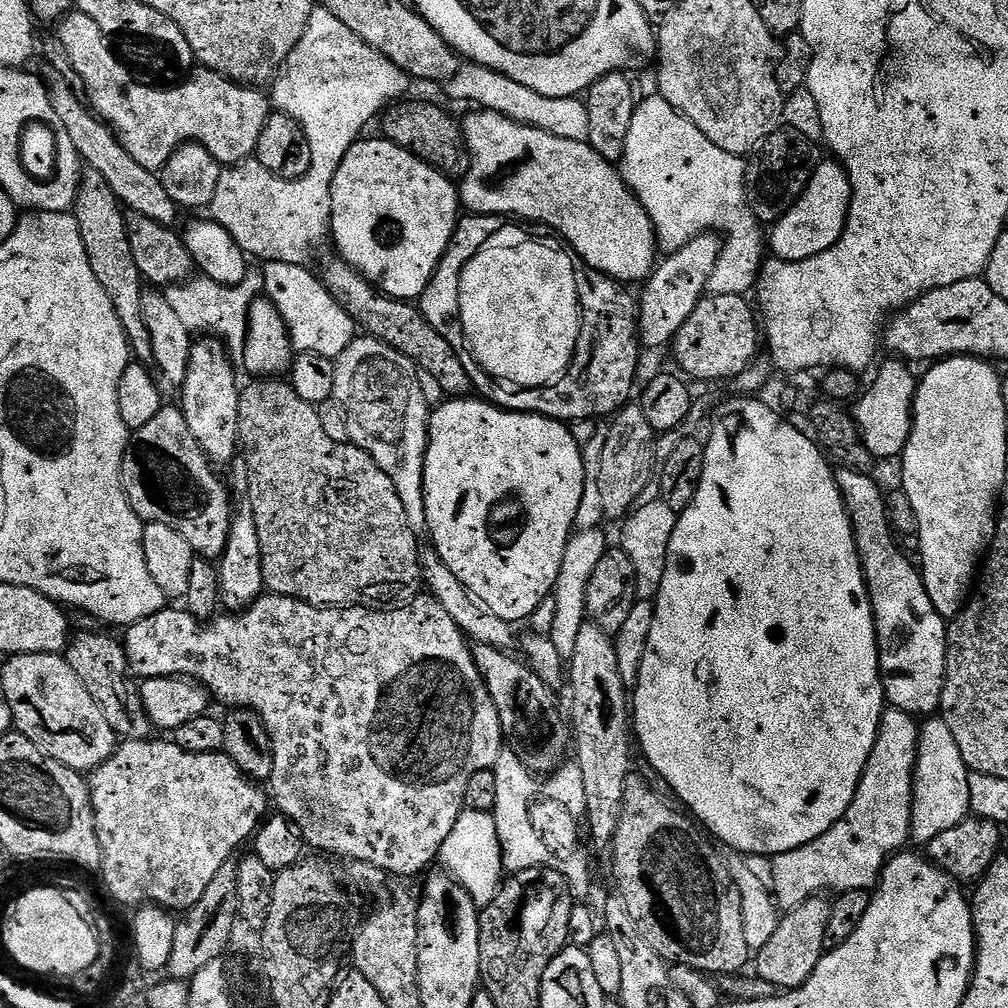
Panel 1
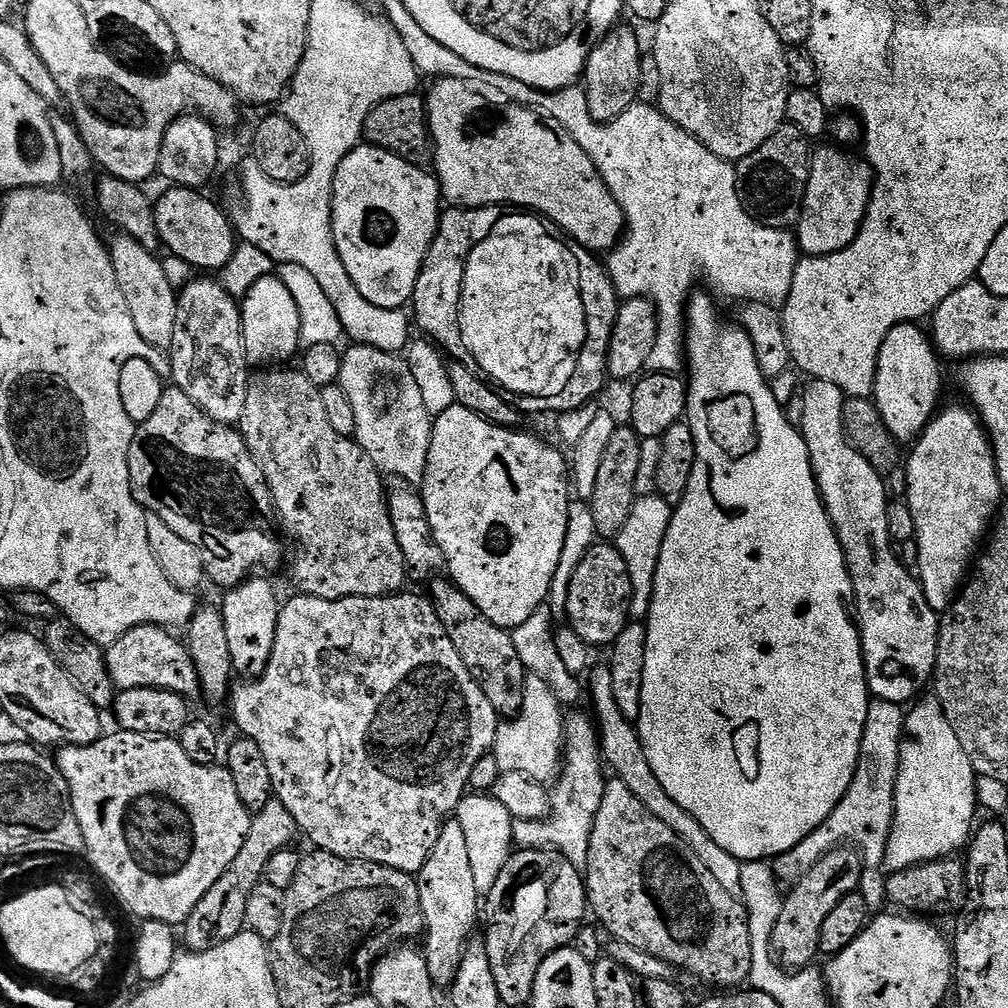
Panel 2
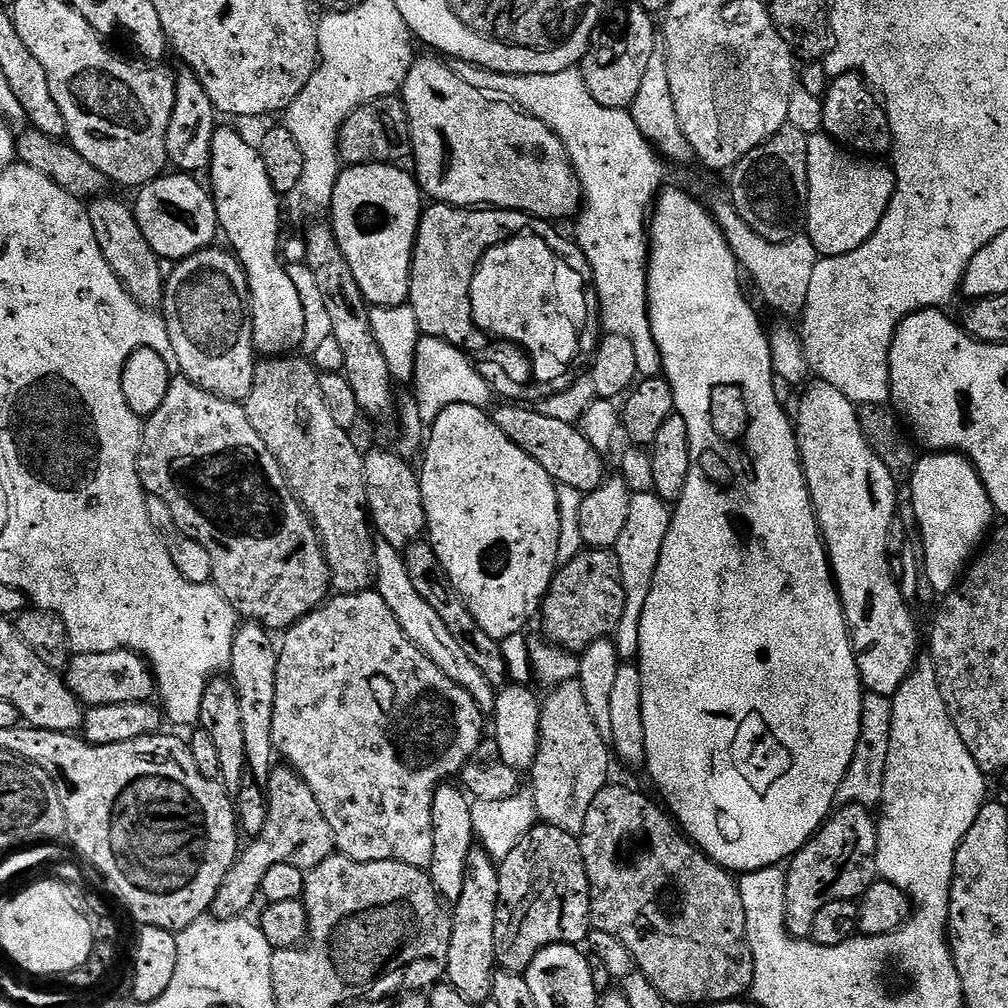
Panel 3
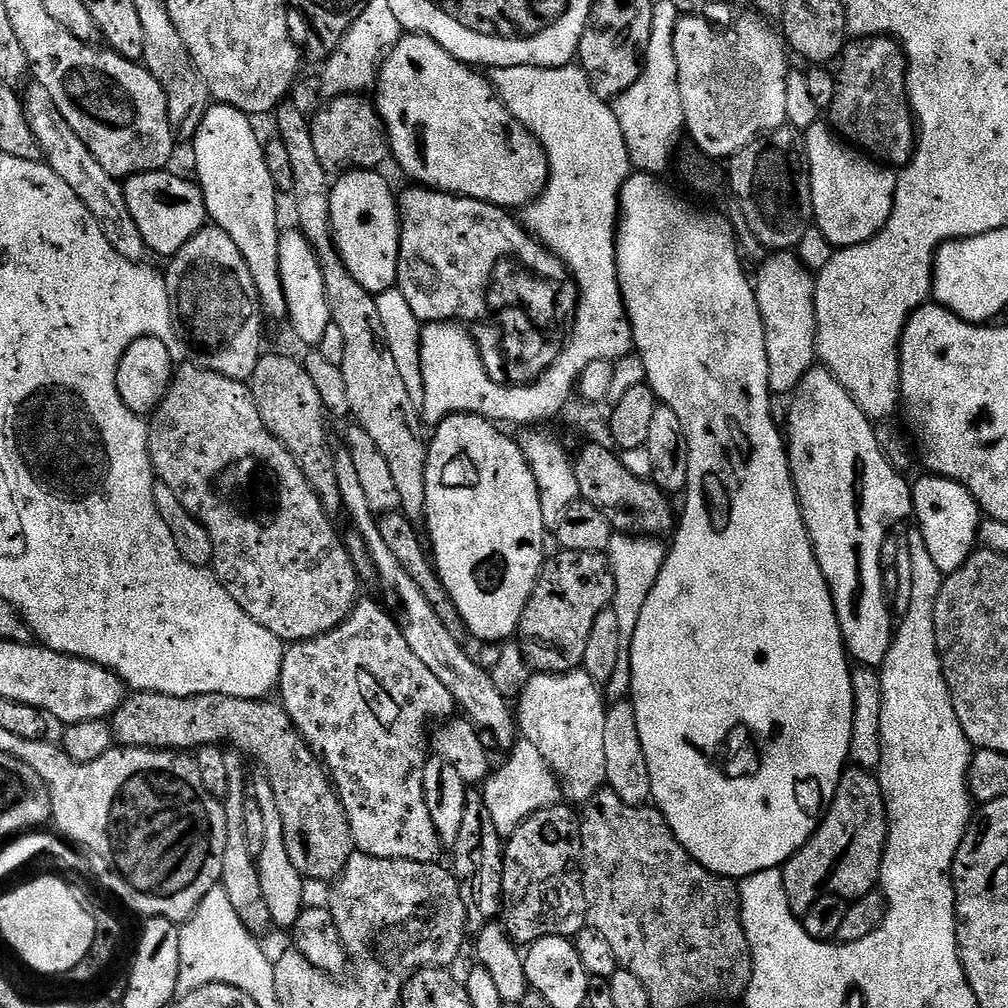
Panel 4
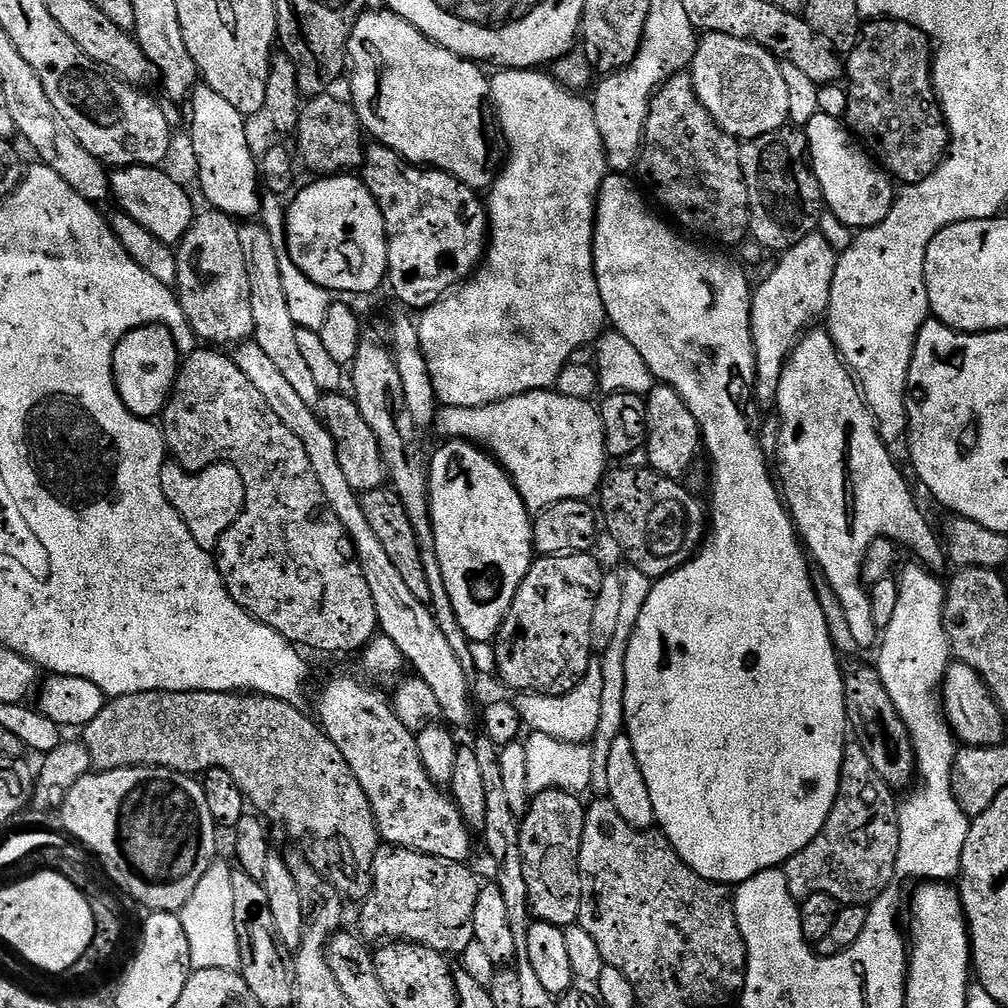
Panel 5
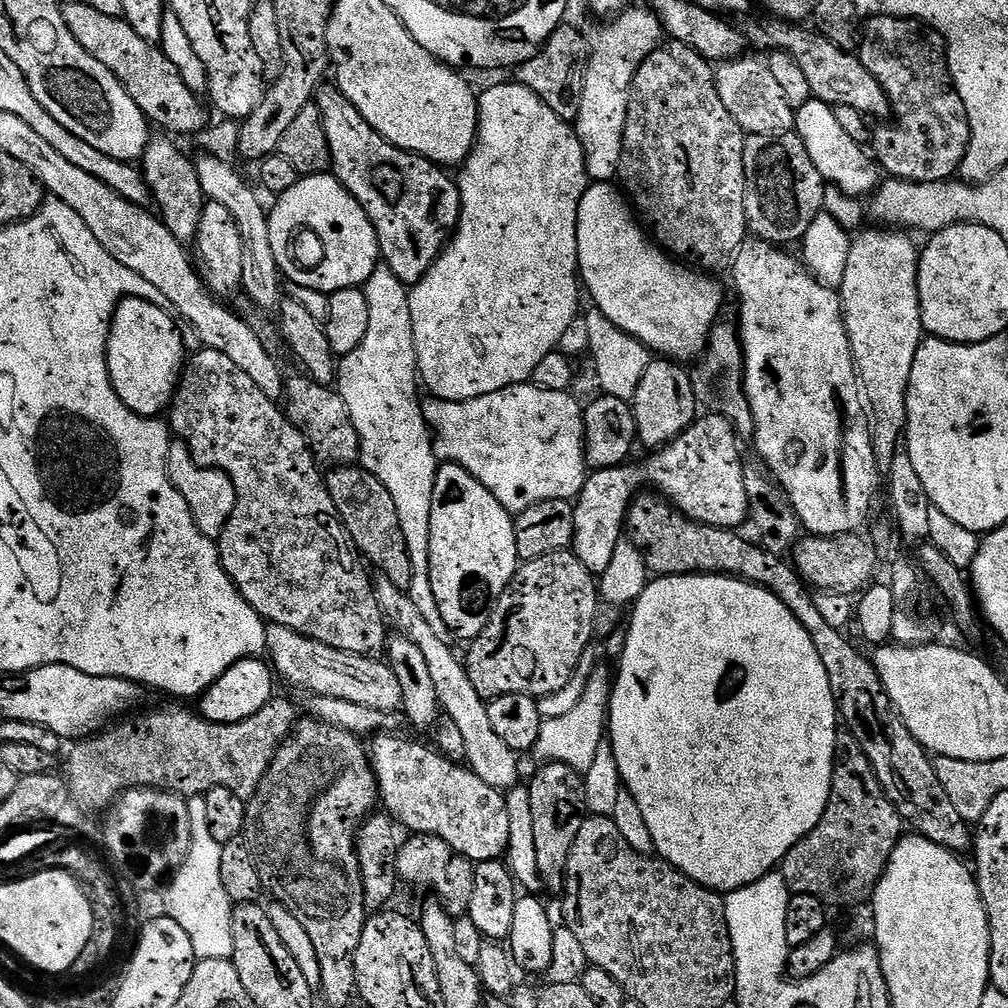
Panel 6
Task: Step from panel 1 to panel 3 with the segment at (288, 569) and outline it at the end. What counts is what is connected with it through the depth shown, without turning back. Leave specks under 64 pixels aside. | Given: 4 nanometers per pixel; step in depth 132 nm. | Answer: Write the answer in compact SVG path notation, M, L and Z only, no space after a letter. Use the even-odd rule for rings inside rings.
M289 354L261 359L254 370L252 389L243 406L250 418L250 426L258 430L258 438L262 438L262 442L270 446L270 454L278 458L290 490L320 535L320 544L332 575L332 588L340 594L367 592L373 587L376 574L376 540L366 498L364 452L356 449L355 442L348 437L351 436L349 429L334 422L326 401L322 399L320 373L307 359L299 360L298 357Z

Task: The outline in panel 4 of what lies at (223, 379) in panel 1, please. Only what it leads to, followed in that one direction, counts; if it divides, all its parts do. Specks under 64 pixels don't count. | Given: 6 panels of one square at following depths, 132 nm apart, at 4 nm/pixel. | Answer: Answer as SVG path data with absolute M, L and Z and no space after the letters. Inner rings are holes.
M206 226L171 257L172 264L164 281L168 287L168 307L174 324L184 335L191 363L199 368L245 382L251 381L254 366L258 366L262 349L260 335L265 317L260 310L260 295L250 278L246 258L226 234L226 230Z

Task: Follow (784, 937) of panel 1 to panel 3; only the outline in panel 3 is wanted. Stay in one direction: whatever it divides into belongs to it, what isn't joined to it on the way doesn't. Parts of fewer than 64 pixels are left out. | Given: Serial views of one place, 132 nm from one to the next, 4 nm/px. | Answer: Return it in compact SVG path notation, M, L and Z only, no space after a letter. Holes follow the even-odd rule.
M845 804L837 807L820 825L816 835L807 840L786 864L786 930L791 936L811 937L814 917L826 902L839 900L859 901L870 885L878 879L876 874L876 851L878 850L878 820L863 804Z

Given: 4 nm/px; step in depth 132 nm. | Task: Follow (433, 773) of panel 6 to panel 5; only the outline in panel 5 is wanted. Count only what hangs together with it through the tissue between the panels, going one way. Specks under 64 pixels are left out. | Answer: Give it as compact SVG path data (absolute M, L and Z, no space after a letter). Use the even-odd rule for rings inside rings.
M340 676L332 680L320 692L320 705L316 708L315 715L324 733L342 750L342 758L354 770L354 778L358 778L358 786L366 792L370 806L374 812L376 825L380 831L380 839L385 845L393 848L409 848L439 860L464 862L472 852L470 829L455 803L441 789L433 783L426 774L416 749L416 737L402 722L398 722L396 711L392 708L391 699L384 696L376 688L367 688L360 680L352 676Z

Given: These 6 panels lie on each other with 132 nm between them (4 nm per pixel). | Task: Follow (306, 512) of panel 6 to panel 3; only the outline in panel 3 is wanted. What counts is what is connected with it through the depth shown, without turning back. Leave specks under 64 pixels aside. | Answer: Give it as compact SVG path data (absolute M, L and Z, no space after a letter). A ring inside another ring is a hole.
M182 374L173 375L170 390L166 394L162 406L158 406L158 410L154 410L154 414L143 421L140 434L140 454L136 457L136 461L145 493L154 498L162 498L162 502L166 502L166 506L170 506L170 514L174 514L174 522L178 522L178 526L184 530L186 535L194 542L198 542L202 546L202 550L206 550L206 554L210 554L211 583L216 585L220 593L230 602L230 606L234 606L234 610L245 621L258 623L268 630L275 630L274 628L287 630L329 599L332 575L328 569L324 548L320 544L320 535L316 532L306 510L290 490L278 458L274 458L274 454L270 454L270 446L266 446L266 442L262 442L262 438L258 438L258 430L254 430L254 426L250 426L250 418L246 414L243 403L223 400L221 396L215 396L202 390L193 380L188 380Z

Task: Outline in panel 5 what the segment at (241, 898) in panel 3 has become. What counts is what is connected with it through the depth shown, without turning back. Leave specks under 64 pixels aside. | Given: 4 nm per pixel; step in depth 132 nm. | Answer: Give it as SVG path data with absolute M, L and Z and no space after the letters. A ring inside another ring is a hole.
M139 692L138 694L126 694L125 696L111 697L98 710L94 722L90 722L82 729L82 743L86 750L90 750L93 769L105 772L106 770L118 770L119 768L169 768L175 772L185 772L187 776L196 776L211 770L221 768L226 770L226 774L234 777L234 782L242 790L245 801L252 804L257 813L265 817L276 815L284 823L284 828L288 831L288 836L292 840L297 840L299 851L303 852L308 863L320 874L331 880L336 891L343 894L349 901L363 901L367 897L372 887L372 863L376 857L376 851L382 847L380 831L376 825L374 812L370 806L370 800L366 798L366 792L362 786L358 786L358 778L354 778L354 770L342 758L342 750L330 742L330 738L324 733L323 728L311 715L307 716L294 704L287 704L281 700L275 700L269 696L259 694L237 694L235 692Z

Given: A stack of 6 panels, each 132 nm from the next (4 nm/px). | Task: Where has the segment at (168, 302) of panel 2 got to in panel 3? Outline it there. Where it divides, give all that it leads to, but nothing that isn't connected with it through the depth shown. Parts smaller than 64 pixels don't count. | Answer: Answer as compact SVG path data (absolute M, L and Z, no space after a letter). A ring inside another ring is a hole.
M105 194L87 205L90 214L90 226L94 226L94 238L98 238L98 246L110 262L110 270L122 282L122 286L139 304L153 310L159 309L164 302L164 281L166 274L158 270L159 256L154 254L150 242L146 242L142 230L138 230L135 211L128 208L120 200L111 200Z

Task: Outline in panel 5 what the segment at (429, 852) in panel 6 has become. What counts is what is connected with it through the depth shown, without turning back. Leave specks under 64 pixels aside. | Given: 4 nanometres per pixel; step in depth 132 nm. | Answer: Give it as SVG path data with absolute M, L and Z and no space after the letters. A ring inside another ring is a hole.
M382 846L376 851L372 863L372 887L363 901L364 909L360 912L360 928L358 932L365 941L400 942L421 944L435 952L445 954L463 954L466 946L474 943L476 935L472 919L474 918L474 902L478 902L481 881L476 881L474 873L464 862L439 860L409 848L393 848Z

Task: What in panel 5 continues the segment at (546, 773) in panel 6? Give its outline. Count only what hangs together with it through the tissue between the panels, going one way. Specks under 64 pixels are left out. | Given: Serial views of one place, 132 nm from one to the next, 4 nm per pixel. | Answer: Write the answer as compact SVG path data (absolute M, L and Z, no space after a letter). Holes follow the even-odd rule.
M551 788L545 792L535 793L531 797L528 811L519 821L519 838L521 850L522 876L526 882L526 894L531 915L539 923L554 924L566 929L575 925L580 919L580 847L584 829L585 801L577 793Z

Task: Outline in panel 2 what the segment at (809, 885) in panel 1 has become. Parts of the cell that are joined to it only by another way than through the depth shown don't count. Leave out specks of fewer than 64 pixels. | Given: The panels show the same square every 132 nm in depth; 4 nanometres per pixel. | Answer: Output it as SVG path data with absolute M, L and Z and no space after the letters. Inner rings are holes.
M873 699L868 706L866 726L862 734L862 746L850 790L834 806L830 818L818 826L794 850L786 850L771 861L776 879L781 882L801 880L808 871L819 862L827 852L844 845L855 846L869 869L880 868L884 863L886 846L894 822L894 802L896 801L896 783L900 765L900 743L904 741L904 718L906 712L901 705L885 700Z

